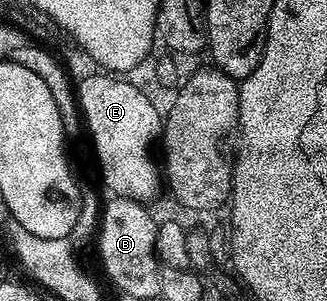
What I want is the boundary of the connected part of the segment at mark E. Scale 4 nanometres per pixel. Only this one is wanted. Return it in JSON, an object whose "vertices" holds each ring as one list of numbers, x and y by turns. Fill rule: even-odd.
{"vertices":[[101,75,105,77,89,77,81,85,81,91,79,87,79,108,80,112,83,114,84,124,87,126,87,129,90,129,93,132,93,145,97,148,97,161,101,164,101,173,105,176,105,181,110,185,114,190,112,191,118,197,130,197,132,201,139,201,142,203,149,203,149,200,157,193,157,181,159,185,159,165,153,162,153,145,155,149,155,142,158,140,159,134,163,129,163,117,159,112,157,114,157,109,153,106,153,101,140,89,137,85,132,85,129,82,129,79,122,79,117,75]]}

